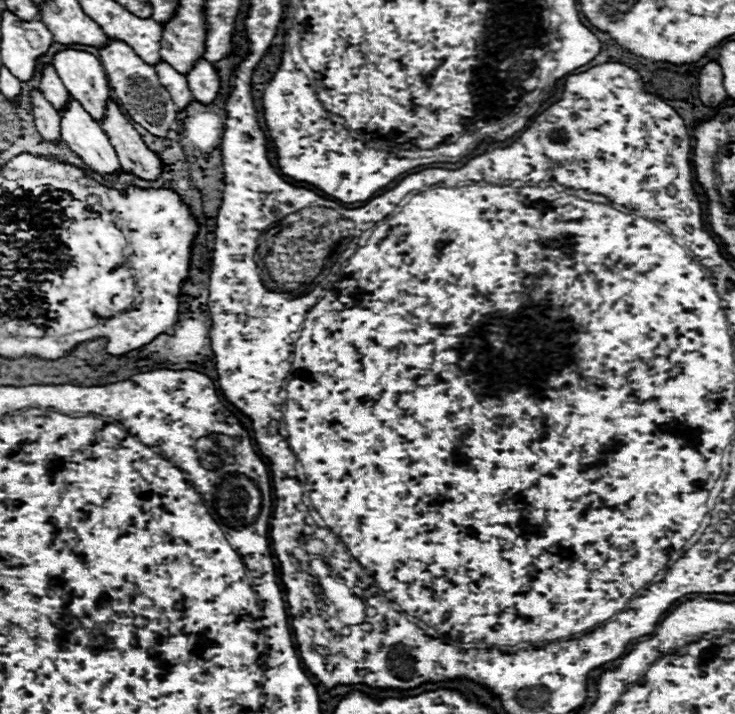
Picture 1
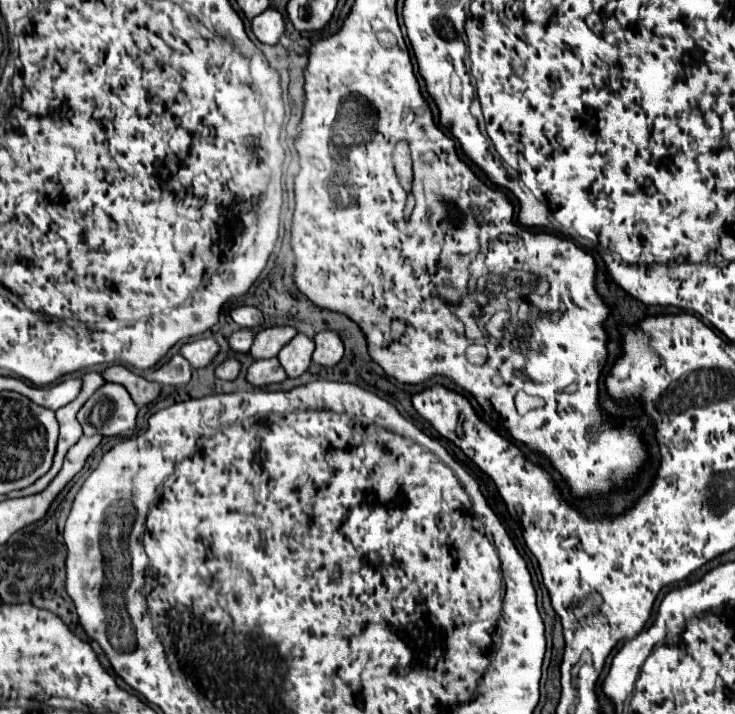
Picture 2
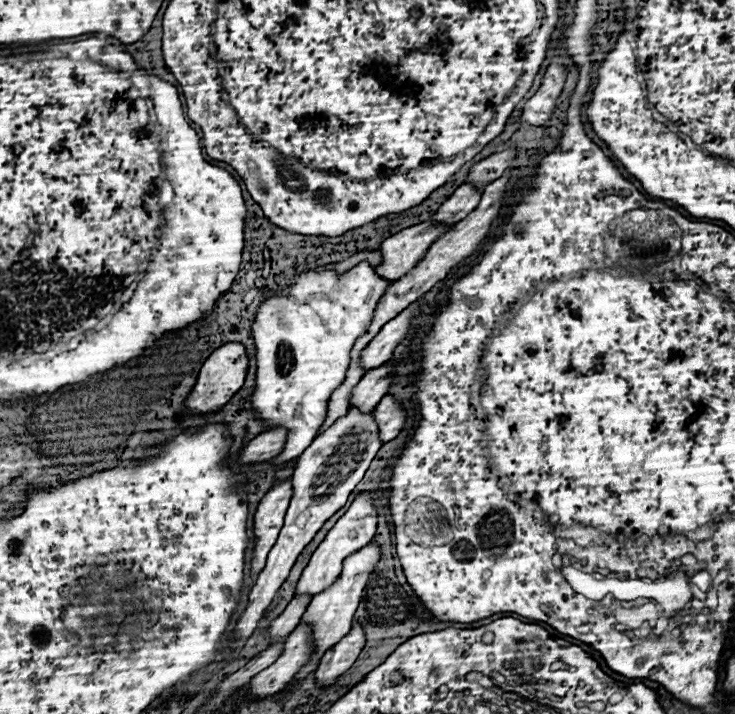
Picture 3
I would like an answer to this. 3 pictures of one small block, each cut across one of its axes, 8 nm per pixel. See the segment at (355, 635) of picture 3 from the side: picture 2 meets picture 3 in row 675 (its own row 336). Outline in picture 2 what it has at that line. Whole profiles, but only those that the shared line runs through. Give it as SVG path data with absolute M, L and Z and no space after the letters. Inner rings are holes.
M330 330L318 332L314 336L314 342L316 342L316 350L312 354L312 360L320 366L334 366L344 356L344 342L338 332L330 332Z

